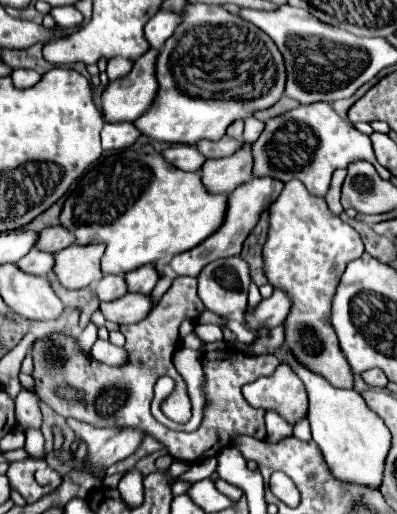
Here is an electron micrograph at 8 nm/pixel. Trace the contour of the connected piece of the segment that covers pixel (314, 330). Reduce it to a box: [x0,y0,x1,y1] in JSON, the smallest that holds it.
[263,180,363,388]

